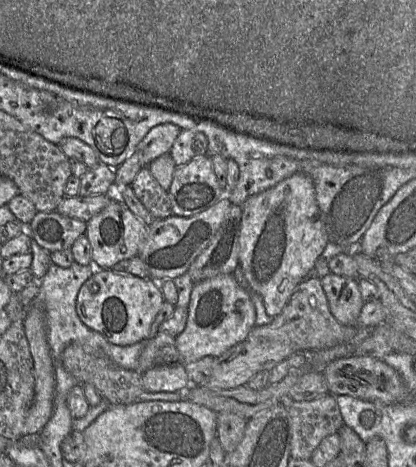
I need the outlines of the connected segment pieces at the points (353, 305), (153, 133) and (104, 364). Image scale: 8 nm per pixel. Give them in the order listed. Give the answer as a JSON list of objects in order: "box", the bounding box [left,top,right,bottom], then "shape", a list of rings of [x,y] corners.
[{"box":[321,273,365,326],"shape":[[[329,273],[321,278],[332,315],[342,325],[356,326],[365,304],[358,279]]]},{"box":[137,123,181,167],"shape":[[[163,123],[153,127],[137,147],[142,154],[143,167],[148,166],[164,153],[170,152],[181,130],[179,126],[172,123]]]},{"box":[62,331,145,405],"shape":[[[91,331],[88,337],[74,341],[64,349],[62,353],[63,367],[77,380],[78,385],[93,385],[111,405],[128,405],[135,402],[143,402],[139,400],[140,395],[145,391],[142,381],[143,373],[137,370],[128,370],[116,364],[108,355],[109,345],[110,342],[102,334]]]}]

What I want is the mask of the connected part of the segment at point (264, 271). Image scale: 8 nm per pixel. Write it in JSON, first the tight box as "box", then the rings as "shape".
{"box":[238,173,329,316],"shape":[[[295,173],[275,186],[250,196],[242,205],[239,233],[238,263],[248,282],[249,290],[259,294],[268,316],[278,316],[288,303],[296,287],[314,270],[316,261],[329,243],[327,231],[316,201],[312,178],[304,173]]]}

